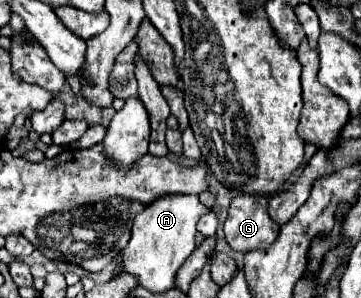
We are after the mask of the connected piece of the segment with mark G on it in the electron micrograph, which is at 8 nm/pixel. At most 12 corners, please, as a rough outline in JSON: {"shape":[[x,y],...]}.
{"shape":[[233,196],[223,230],[239,252],[269,248],[279,234],[267,198]]}

